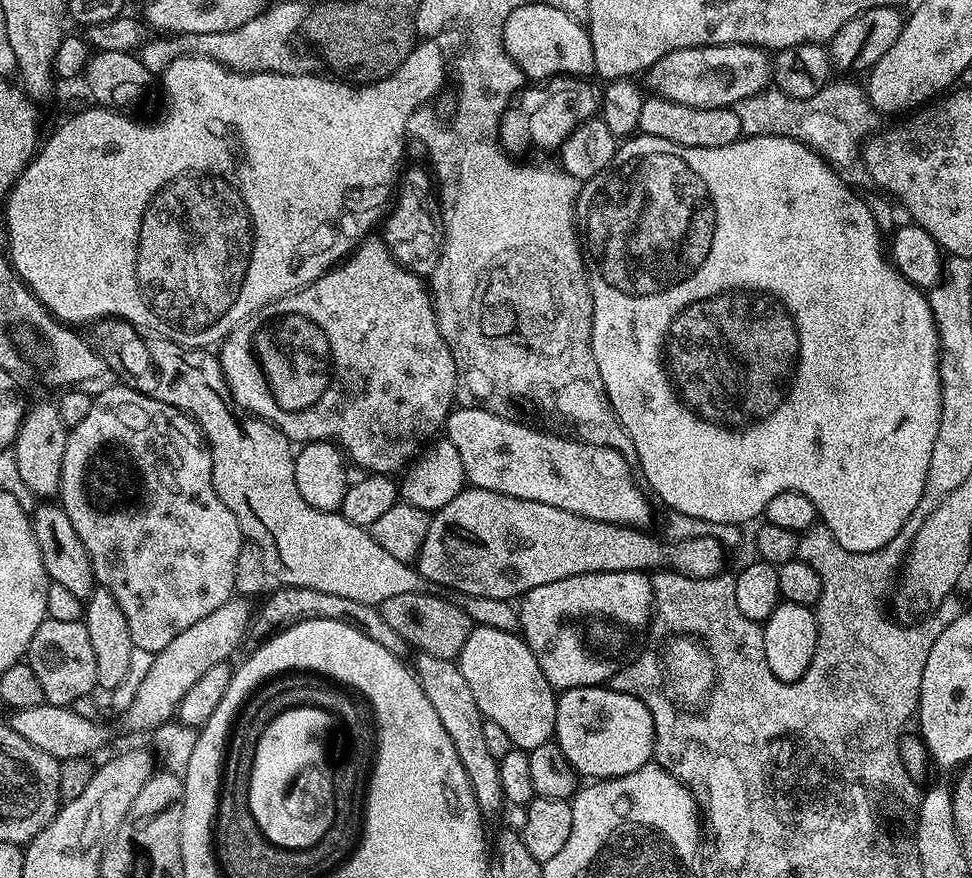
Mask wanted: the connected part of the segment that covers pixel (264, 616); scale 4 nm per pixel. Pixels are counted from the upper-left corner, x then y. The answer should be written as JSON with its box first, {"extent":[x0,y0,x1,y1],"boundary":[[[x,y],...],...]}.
{"extent":[246,586,406,657],"boundary":[[[280,586],[277,589],[277,592],[269,591],[259,601],[261,604],[255,605],[252,618],[248,621],[246,633],[249,641],[252,639],[252,642],[263,642],[269,636],[279,632],[281,628],[289,628],[303,620],[333,620],[334,622],[346,622],[346,626],[354,626],[359,632],[366,634],[366,638],[374,638],[374,642],[378,642],[378,646],[386,646],[386,650],[390,650],[390,654],[399,657],[405,655],[406,645],[402,634],[398,634],[384,621],[377,605],[354,602],[354,598],[341,598],[339,594],[326,594],[326,590],[289,588],[287,586]]]}

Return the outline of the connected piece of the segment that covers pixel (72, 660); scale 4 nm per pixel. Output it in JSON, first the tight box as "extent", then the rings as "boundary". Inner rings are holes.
{"extent":[26,619,97,708],"boundary":[[[44,619],[34,630],[34,638],[28,644],[26,662],[38,674],[38,683],[47,703],[63,708],[78,698],[89,695],[97,687],[94,650],[90,647],[90,634],[86,634],[83,619],[74,622],[58,622]]]}

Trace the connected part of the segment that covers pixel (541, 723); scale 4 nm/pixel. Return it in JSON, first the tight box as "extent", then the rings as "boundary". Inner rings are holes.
{"extent":[458,627,557,750],"boundary":[[[473,627],[458,657],[462,678],[470,685],[474,702],[485,720],[498,722],[510,742],[530,750],[553,739],[556,730],[557,693],[546,682],[534,654],[517,633]]]}

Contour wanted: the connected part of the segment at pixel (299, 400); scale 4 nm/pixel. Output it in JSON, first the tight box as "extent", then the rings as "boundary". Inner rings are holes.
{"extent":[218,238,455,474],"boundary":[[[365,238],[356,245],[354,251],[343,262],[328,269],[323,276],[312,284],[271,300],[265,308],[251,312],[241,324],[236,324],[228,331],[228,335],[219,341],[218,359],[224,381],[232,391],[232,398],[241,408],[254,416],[273,424],[289,442],[297,445],[313,444],[316,440],[326,440],[339,446],[345,457],[358,467],[364,468],[368,474],[396,474],[401,471],[417,455],[416,444],[423,445],[437,435],[436,432],[445,427],[455,396],[454,358],[447,348],[442,334],[439,333],[436,321],[436,309],[432,306],[432,294],[429,285],[421,277],[402,267],[392,257],[392,252],[383,239]]]}

